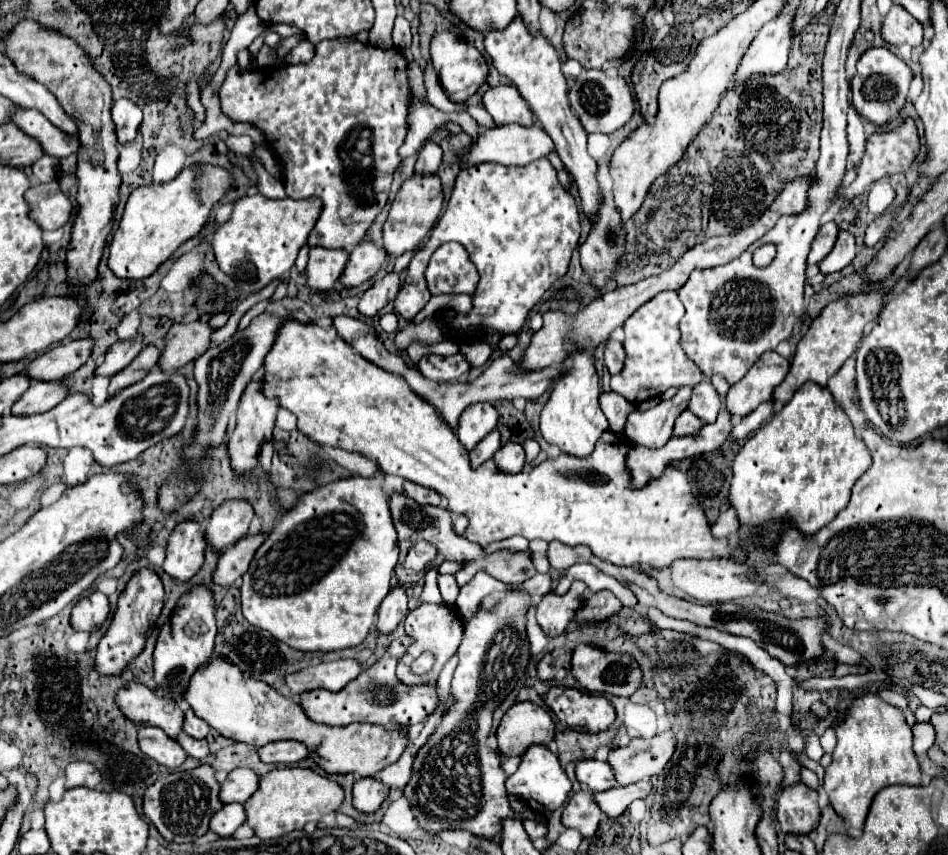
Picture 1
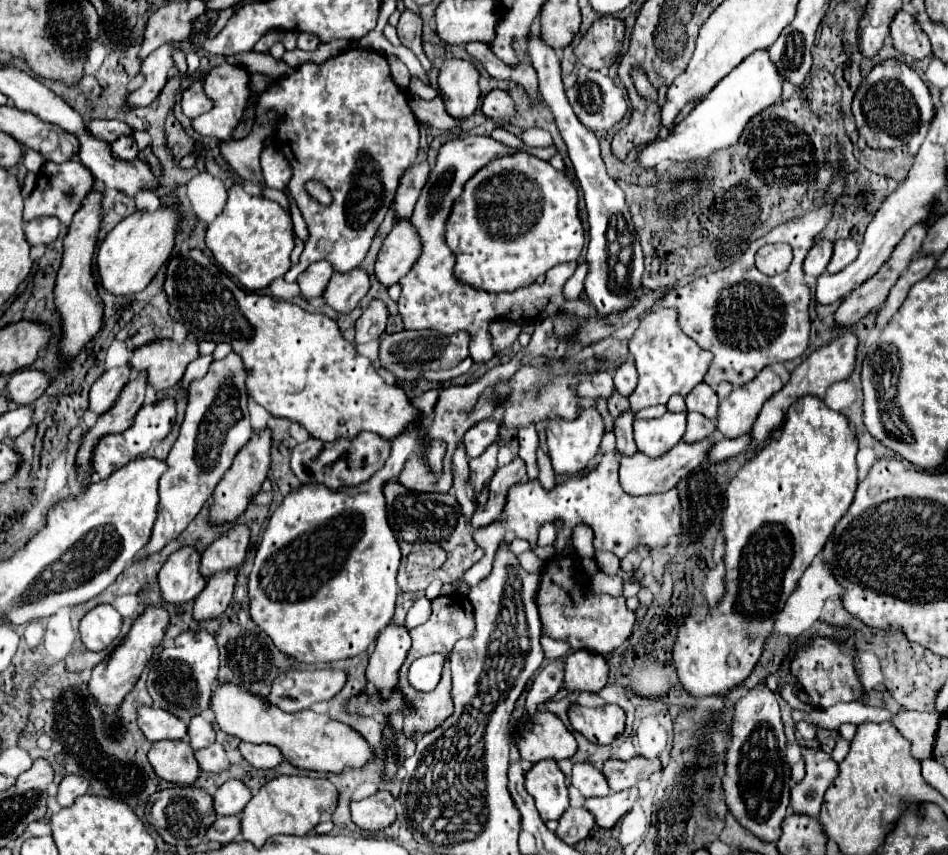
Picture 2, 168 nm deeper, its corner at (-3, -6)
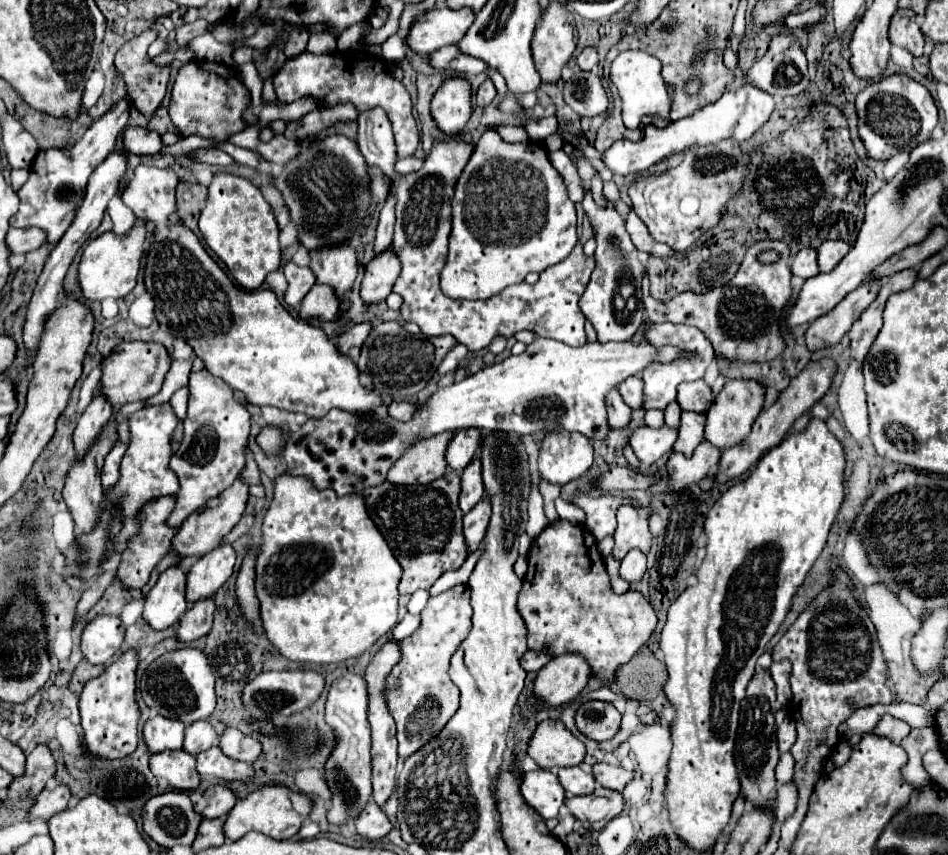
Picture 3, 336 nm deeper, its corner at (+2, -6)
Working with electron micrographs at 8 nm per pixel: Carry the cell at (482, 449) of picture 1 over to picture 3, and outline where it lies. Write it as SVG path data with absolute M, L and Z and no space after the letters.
M478 458L470 462L462 474L462 492L460 492L460 508L462 512L470 512L484 498L482 490L482 466L478 466Z

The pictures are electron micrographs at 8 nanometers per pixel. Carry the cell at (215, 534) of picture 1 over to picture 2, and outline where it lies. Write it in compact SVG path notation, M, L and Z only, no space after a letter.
M235 524L227 534L211 542L201 556L201 572L209 578L213 572L237 568L245 560L251 530L247 524Z

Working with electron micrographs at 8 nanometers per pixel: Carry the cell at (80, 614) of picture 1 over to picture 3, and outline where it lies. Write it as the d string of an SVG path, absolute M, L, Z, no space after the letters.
M98 616L82 632L82 652L90 664L108 664L124 642L124 624L118 616Z

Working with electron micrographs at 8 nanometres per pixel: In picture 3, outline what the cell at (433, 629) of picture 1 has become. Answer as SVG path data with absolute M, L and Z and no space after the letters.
M458 584L438 596L432 596L426 610L422 610L420 628L398 642L400 662L386 676L382 694L388 704L388 712L398 726L396 736L400 758L408 758L428 744L458 710L458 688L450 680L448 668L452 654L470 632L470 614L470 588L466 584Z

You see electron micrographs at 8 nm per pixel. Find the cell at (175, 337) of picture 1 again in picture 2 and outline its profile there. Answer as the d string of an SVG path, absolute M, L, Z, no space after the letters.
M155 340L135 350L129 364L135 372L147 370L149 384L157 390L167 390L183 378L187 364L197 356L199 344L195 340L185 340L181 344L175 340Z

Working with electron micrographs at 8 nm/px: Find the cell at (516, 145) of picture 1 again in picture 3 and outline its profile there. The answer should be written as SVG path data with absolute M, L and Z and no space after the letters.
M372 108L358 116L358 146L368 162L376 166L390 180L390 194L396 198L396 226L392 250L402 262L402 272L394 284L394 292L404 298L400 308L406 322L420 326L426 336L452 334L468 350L486 348L496 336L512 338L520 330L532 330L536 336L554 338L568 346L582 346L586 342L584 314L578 306L590 274L594 270L594 256L586 256L582 242L562 262L546 268L536 284L520 282L508 286L488 300L452 300L440 290L440 272L448 256L450 236L450 204L456 180L460 178L466 162L470 160L472 146L466 142L438 142L428 154L418 172L398 174L394 162L398 158L392 124L382 108Z

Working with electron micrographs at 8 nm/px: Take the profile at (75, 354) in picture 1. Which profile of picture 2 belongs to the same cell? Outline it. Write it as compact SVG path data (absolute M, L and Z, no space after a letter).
M27 368L27 370L11 374L11 380L7 384L7 396L19 406L33 404L49 388L51 382L53 380L47 372Z

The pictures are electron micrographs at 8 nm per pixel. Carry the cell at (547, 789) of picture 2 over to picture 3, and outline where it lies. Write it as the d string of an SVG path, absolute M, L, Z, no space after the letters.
M538 768L534 772L526 772L522 778L520 792L526 802L534 810L538 810L538 814L542 814L544 820L556 818L560 806L564 804L562 784L558 782L558 776L550 770Z

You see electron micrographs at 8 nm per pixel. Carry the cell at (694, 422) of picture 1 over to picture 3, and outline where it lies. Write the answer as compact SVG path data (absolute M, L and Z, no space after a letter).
M682 412L682 422L678 428L678 440L674 444L676 452L692 454L694 448L704 440L706 414L698 412Z

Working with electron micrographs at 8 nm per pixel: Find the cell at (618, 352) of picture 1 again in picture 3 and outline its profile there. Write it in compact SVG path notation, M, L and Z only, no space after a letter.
M640 376L628 378L622 386L620 386L620 396L624 398L624 402L634 408L634 410L642 410L642 398L644 398L644 382Z

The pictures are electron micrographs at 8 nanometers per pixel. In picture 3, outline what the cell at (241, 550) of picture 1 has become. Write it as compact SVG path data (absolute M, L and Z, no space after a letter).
M208 598L206 602L196 602L182 618L178 624L178 634L176 638L180 642L194 642L210 632L212 626L212 614L214 614L214 600Z

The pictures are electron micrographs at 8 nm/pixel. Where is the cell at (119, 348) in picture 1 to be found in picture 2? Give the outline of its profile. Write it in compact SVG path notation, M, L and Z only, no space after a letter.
M129 364L111 368L103 376L99 376L95 380L95 384L91 386L91 392L89 392L89 400L91 400L89 410L97 412L97 414L103 414L105 410L109 410L111 404L117 400L121 388L129 382L129 378L131 378L131 366Z

